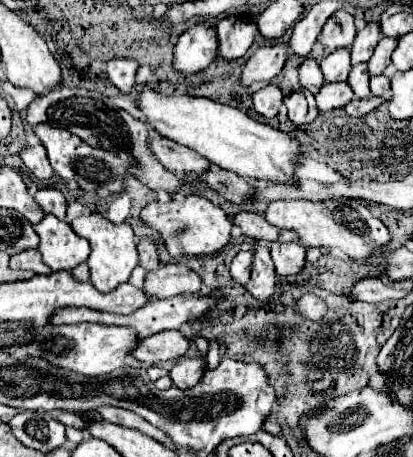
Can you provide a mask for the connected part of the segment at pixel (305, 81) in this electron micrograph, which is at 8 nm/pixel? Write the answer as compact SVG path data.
M311 57L303 59L301 67L299 67L299 85L307 91L311 91L313 95L321 89L323 85L323 75L321 75L321 69L319 69L319 63Z

